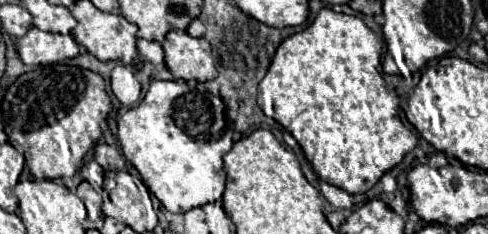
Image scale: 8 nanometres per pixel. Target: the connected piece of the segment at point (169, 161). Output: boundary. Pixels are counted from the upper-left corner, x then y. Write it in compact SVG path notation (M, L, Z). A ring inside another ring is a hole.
M152 81L144 101L118 119L118 143L124 157L136 167L144 185L170 213L186 213L194 207L214 203L224 193L226 173L222 157L232 149L232 127L220 97L190 89L184 81Z

